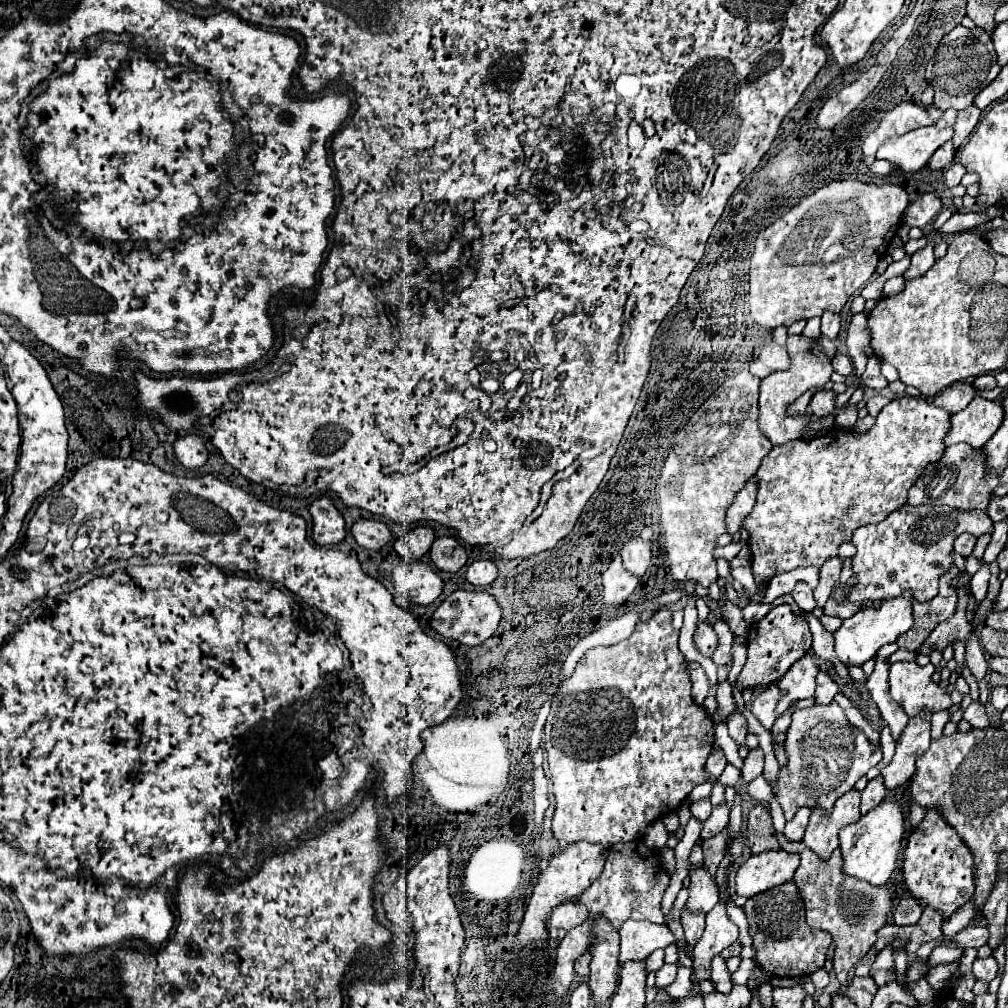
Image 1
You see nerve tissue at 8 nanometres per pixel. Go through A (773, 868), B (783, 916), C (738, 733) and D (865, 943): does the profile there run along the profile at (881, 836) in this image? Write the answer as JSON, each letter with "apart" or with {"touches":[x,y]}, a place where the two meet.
{"A":"apart","B":"apart","C":"apart","D":{"touches":[851,876]}}

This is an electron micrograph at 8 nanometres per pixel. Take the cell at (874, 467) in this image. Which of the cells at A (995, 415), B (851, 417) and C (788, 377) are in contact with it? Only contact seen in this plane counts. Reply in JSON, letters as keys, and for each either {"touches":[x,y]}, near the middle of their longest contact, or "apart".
{"A":{"touches":[949,431]},"B":{"touches":[845,429]},"C":{"touches":[790,440]}}

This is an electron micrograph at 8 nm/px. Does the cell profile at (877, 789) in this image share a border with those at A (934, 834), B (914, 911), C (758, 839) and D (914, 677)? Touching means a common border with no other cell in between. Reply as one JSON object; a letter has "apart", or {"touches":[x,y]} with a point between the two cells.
{"A":"apart","B":"apart","C":"apart","D":"apart"}

